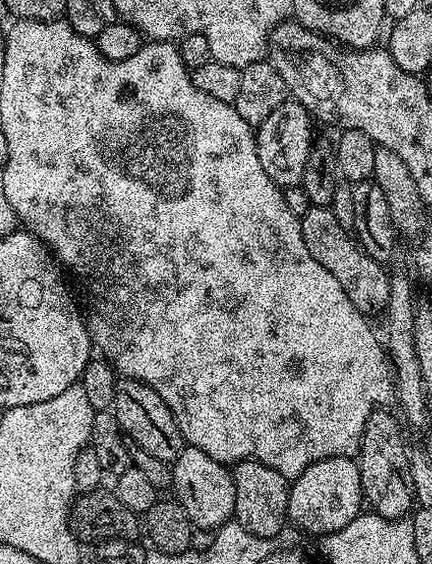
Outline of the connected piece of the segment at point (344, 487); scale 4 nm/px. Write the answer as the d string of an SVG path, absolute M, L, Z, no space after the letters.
M337 457L331 463L319 461L306 467L306 471L295 477L288 487L288 521L304 533L317 533L320 539L342 531L346 523L360 516L364 504L359 464L346 457Z

